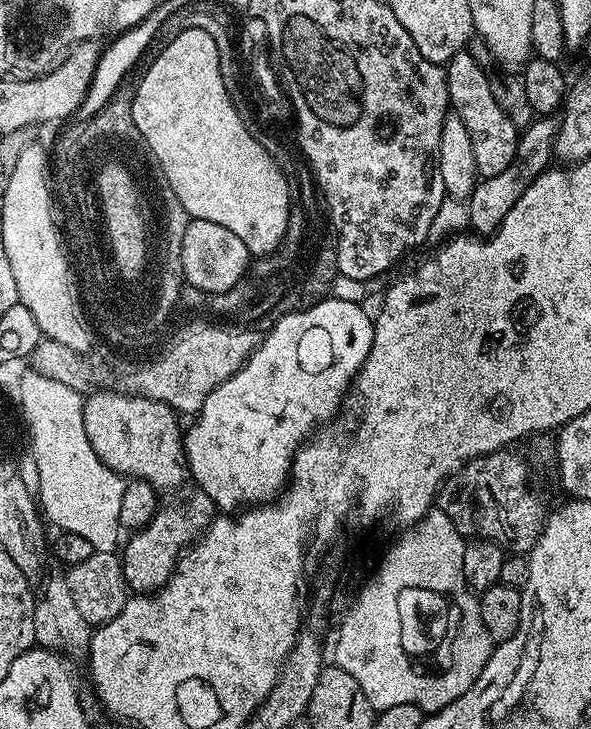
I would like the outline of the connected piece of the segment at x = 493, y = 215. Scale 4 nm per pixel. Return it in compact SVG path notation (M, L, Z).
M555 115L537 117L530 127L523 129L517 137L514 159L510 166L496 175L485 176L477 181L475 189L468 200L468 223L471 231L480 236L489 236L496 232L502 219L513 209L514 203L520 199L529 186L548 170L555 152L553 144L556 141L560 121Z

